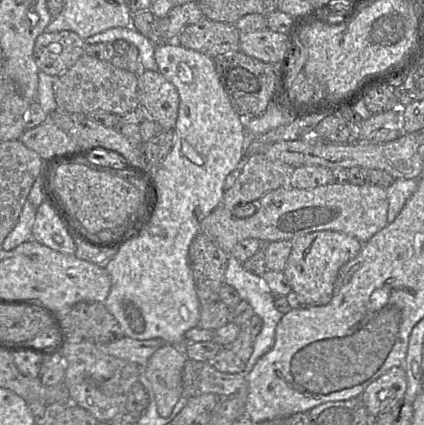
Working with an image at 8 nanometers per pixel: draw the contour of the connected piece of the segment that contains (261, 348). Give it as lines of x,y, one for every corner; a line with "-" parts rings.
233,256
229,257
224,283
234,287
241,300
247,301
254,313
262,320
262,329
253,340
253,353
246,362
246,372
248,372
258,359
273,347
276,326
283,314
275,308
273,293
263,276
250,273

